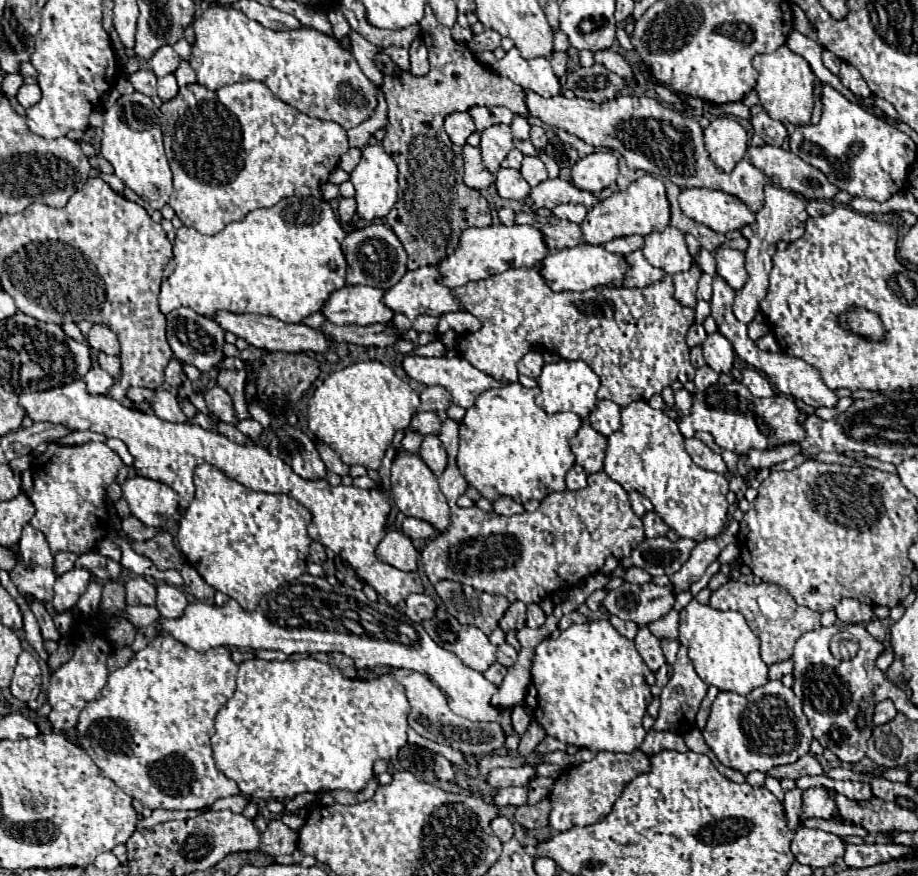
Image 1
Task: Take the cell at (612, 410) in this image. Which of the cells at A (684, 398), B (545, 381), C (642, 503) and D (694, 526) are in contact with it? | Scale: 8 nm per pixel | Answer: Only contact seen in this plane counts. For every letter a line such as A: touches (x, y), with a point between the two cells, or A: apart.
A: apart
B: touches (592, 410)
C: apart
D: touches (620, 424)

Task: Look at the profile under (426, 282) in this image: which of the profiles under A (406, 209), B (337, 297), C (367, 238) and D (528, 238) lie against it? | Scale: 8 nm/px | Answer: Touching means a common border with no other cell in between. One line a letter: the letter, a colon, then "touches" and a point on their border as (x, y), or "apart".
A: touches (423, 265)
B: touches (385, 303)
C: touches (399, 281)
D: touches (441, 277)

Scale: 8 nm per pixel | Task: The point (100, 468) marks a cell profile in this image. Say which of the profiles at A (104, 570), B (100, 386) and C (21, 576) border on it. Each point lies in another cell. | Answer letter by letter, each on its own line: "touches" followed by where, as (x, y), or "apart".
A: touches (87, 551)
B: apart
C: touches (45, 537)

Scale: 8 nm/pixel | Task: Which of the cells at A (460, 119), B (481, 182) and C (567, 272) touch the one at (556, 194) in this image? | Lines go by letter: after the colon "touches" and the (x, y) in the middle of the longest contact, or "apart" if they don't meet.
A: apart
B: apart
C: apart

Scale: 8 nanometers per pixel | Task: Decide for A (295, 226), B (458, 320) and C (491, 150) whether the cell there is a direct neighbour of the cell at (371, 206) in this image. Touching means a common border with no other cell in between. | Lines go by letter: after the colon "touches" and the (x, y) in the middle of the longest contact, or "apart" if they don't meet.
A: apart
B: apart
C: apart

